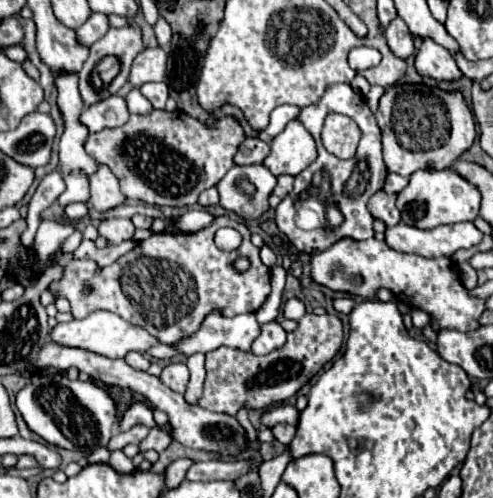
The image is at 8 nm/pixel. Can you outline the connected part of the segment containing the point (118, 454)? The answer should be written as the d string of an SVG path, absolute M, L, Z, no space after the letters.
M120 449L110 453L108 465L110 465L114 471L118 471L118 473L132 473L132 471L134 471L132 461L130 461L130 459L124 455L124 451L120 451Z

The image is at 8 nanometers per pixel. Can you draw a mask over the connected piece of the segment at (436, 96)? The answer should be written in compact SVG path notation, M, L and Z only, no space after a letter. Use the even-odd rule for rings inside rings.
M398 83L386 89L380 99L376 113L378 127L382 129L382 155L388 171L402 177L410 177L418 169L446 169L450 167L464 151L468 151L476 139L476 119L466 105L466 99L460 91L442 91L428 85L408 85ZM452 121L460 121L460 129L452 129Z

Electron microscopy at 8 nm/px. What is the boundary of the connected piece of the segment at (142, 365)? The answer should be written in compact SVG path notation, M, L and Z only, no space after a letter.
M130 351L124 359L126 359L126 363L128 363L130 367L140 369L140 371L148 371L148 367L150 367L150 361L148 361L142 353L138 353L138 351Z

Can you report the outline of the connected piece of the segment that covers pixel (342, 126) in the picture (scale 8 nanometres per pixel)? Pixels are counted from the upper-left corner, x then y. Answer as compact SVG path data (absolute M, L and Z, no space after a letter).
M335 113L327 116L321 132L324 147L340 159L350 159L350 155L354 155L361 135L361 130L351 118Z

